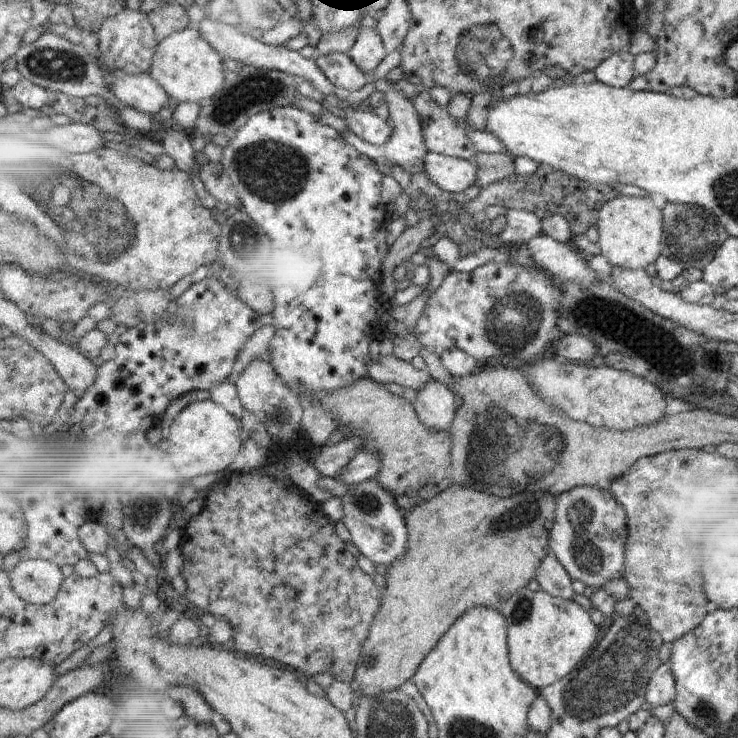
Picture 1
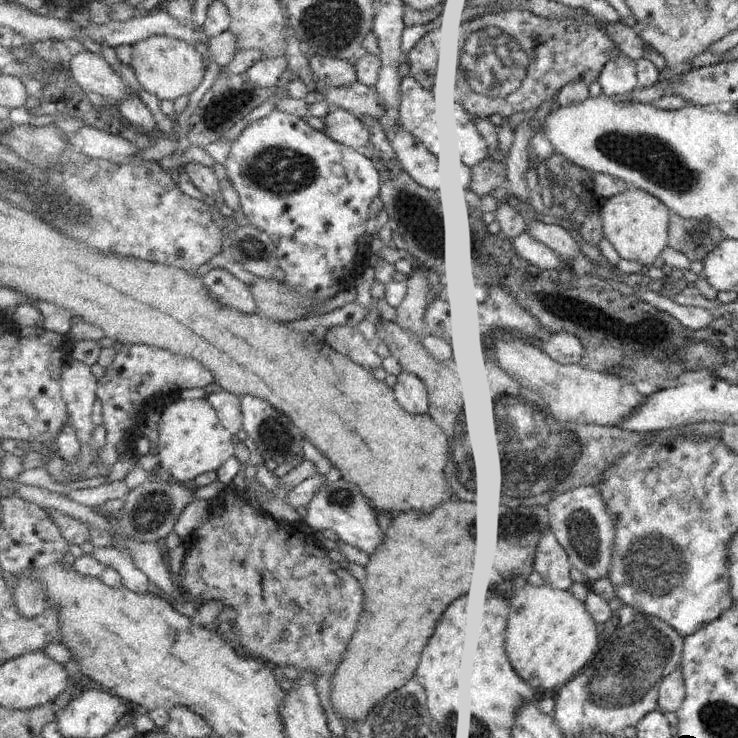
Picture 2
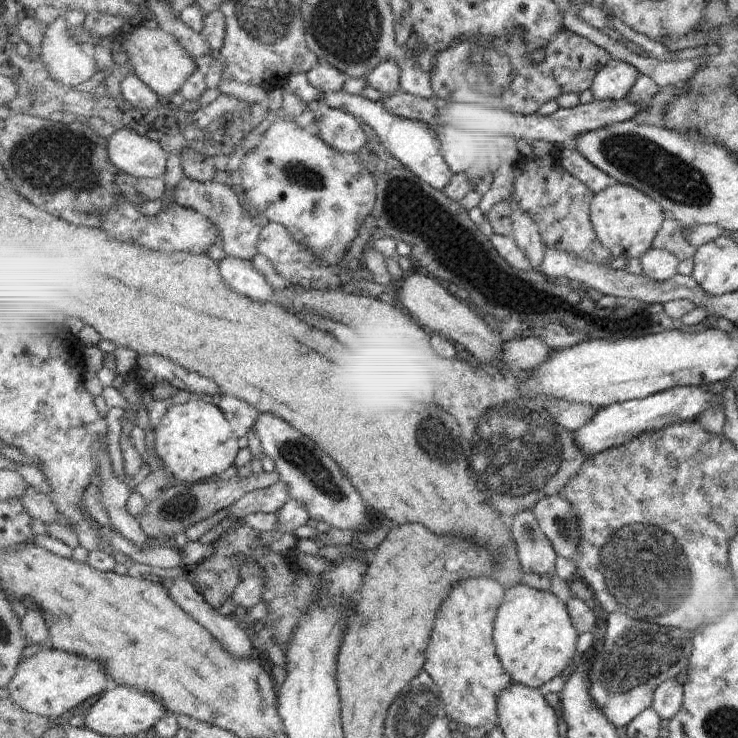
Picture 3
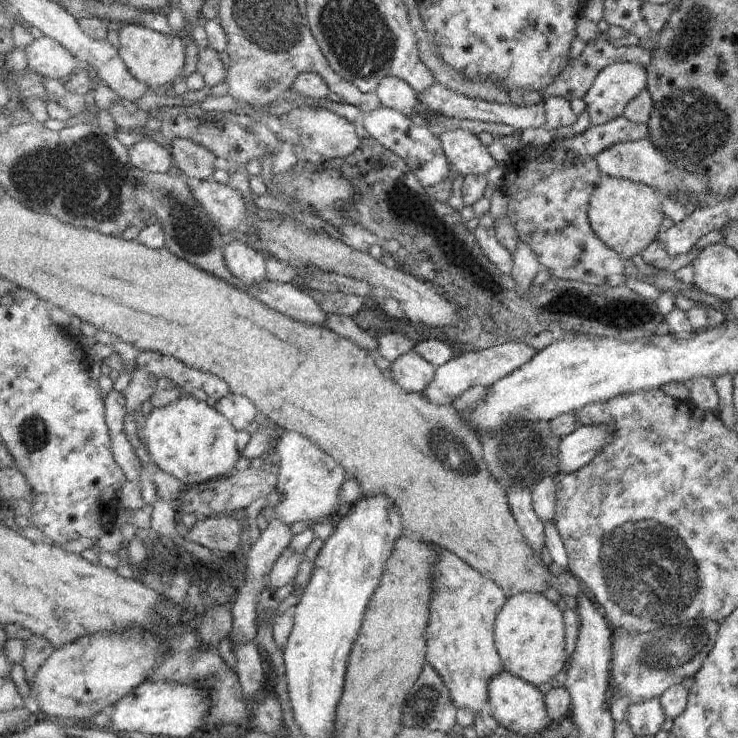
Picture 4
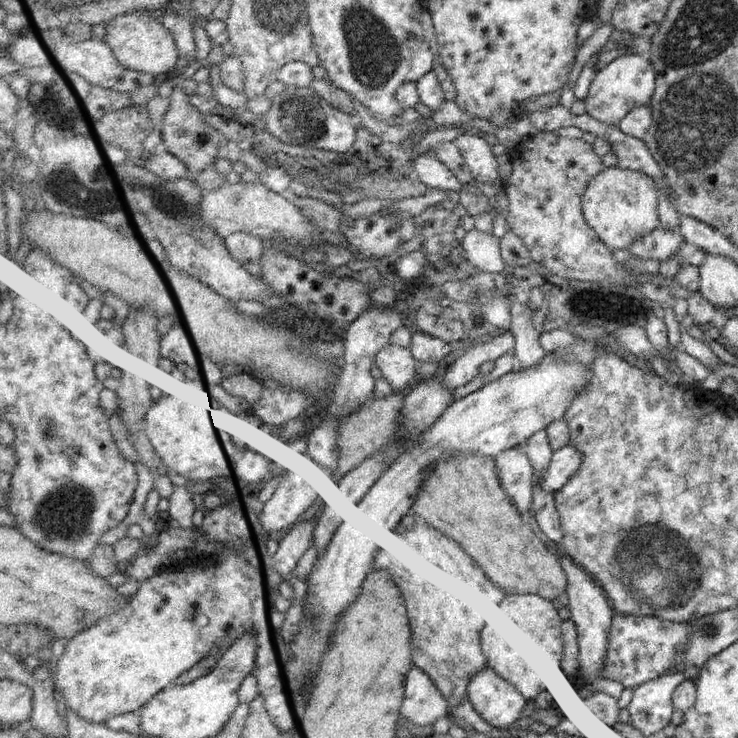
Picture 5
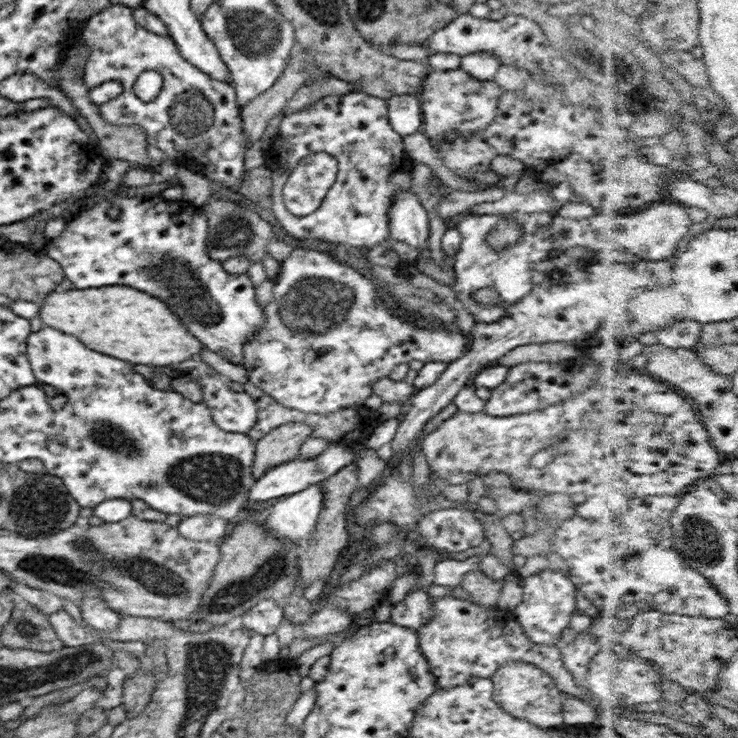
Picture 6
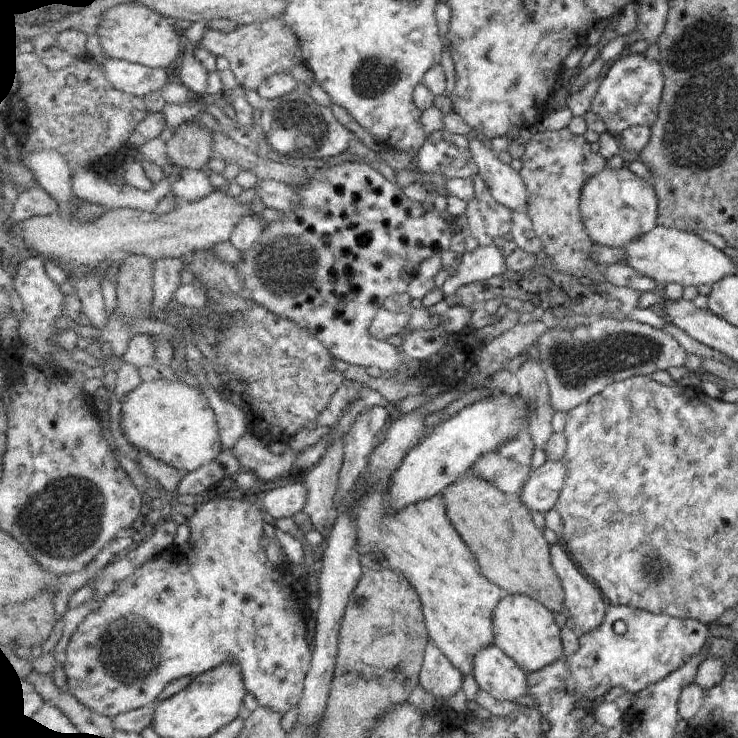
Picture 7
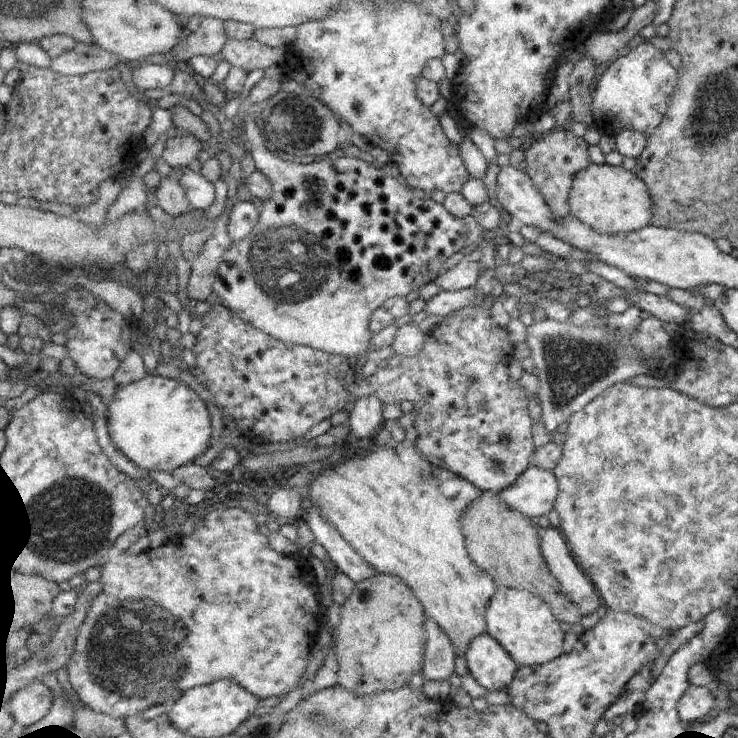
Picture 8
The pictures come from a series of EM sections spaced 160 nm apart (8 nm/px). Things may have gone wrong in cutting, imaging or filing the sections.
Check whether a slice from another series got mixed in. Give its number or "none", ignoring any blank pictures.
6

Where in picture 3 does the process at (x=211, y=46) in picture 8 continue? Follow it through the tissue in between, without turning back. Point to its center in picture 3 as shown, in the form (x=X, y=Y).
(x=266, y=45)

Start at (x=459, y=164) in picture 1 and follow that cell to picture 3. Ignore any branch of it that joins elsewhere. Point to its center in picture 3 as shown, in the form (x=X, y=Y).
(x=415, y=143)

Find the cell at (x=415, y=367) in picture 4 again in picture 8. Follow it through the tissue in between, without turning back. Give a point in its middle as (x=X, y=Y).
(x=336, y=240)

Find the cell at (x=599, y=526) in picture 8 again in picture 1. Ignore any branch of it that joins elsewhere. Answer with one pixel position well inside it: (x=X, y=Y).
(x=671, y=499)

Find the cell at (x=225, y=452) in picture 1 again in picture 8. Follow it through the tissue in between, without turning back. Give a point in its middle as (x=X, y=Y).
(x=160, y=424)

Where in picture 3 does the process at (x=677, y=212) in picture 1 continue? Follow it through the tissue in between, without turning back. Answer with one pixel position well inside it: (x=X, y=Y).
(x=671, y=238)

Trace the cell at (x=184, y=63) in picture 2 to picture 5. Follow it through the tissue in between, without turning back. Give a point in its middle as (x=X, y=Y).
(x=141, y=41)

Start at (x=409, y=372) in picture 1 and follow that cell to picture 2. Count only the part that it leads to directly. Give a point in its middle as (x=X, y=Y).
(x=348, y=341)

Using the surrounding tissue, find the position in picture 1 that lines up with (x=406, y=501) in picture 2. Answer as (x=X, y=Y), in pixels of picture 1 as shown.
(x=416, y=501)

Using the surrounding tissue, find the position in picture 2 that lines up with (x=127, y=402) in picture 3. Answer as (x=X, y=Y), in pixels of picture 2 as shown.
(x=122, y=402)

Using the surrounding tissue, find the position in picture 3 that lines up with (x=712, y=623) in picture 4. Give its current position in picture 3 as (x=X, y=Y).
(x=712, y=623)

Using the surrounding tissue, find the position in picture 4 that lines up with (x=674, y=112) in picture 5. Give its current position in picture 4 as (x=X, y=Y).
(x=673, y=117)

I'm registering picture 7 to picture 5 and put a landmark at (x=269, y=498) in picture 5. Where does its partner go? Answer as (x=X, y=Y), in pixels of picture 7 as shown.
(x=282, y=488)

